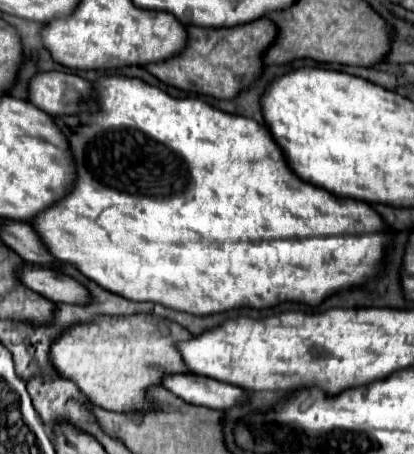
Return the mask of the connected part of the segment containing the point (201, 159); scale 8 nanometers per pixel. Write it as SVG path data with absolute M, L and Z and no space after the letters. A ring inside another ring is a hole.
M107 76L97 80L95 88L101 96L101 108L97 112L83 112L77 116L55 118L61 130L67 134L71 150L75 154L77 184L65 196L65 200L55 202L51 208L43 210L33 220L33 226L37 228L41 240L45 240L45 246L49 248L49 252L53 252L55 258L61 258L61 262L77 266L89 280L97 282L101 288L135 302L157 302L161 306L179 312L183 310L195 316L209 316L235 308L263 310L267 306L277 306L281 302L301 302L307 306L319 306L331 294L359 286L381 272L383 266L381 260L385 254L385 234L383 230L373 232L373 228L377 228L377 212L373 210L373 206L353 198L335 196L315 184L301 180L295 172L291 172L285 154L281 154L277 142L273 140L273 136L269 136L269 130L265 126L257 124L251 118L225 114L217 108L211 108L199 98L183 98L183 100L173 98L165 90L145 84L143 80L137 78ZM369 232L373 232L371 240L375 240L375 244L383 244L383 250L361 244L363 242L361 236Z

